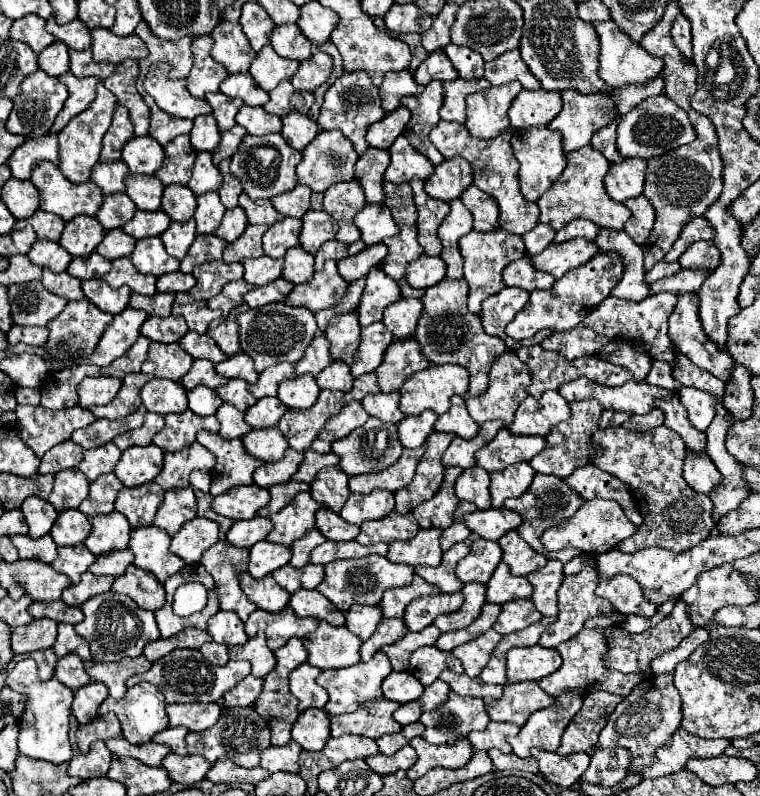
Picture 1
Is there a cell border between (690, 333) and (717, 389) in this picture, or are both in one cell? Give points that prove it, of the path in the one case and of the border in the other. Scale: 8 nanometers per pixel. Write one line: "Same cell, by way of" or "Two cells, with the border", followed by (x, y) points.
Two cells, with the border (678, 353), (687, 355), (688, 359), (691, 359), (699, 368), (708, 370), (712, 375), (724, 380), (724, 383)

